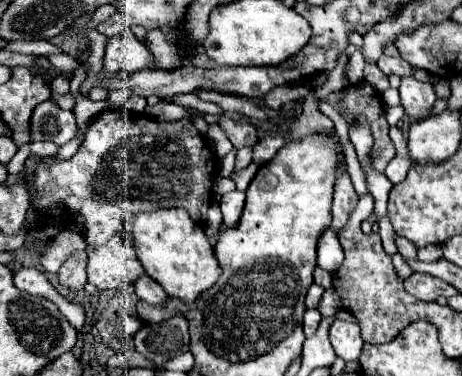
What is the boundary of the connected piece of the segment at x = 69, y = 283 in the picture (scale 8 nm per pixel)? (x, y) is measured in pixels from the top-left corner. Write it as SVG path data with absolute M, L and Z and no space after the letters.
M86 250L70 254L70 256L64 260L64 264L62 264L60 272L58 272L60 284L62 284L64 288L68 288L68 290L80 290L80 288L84 288L84 284L86 284L86 280L88 280L88 278L86 278L86 262L88 262Z

